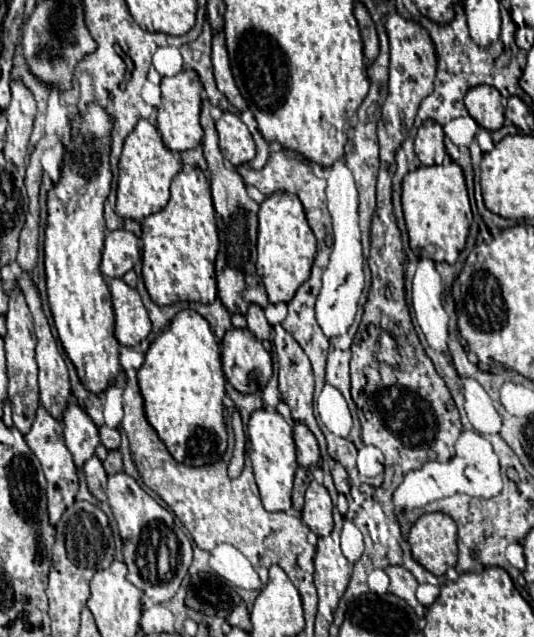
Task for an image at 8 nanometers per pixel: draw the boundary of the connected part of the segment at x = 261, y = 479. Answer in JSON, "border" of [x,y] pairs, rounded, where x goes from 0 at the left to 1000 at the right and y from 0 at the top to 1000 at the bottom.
{"border":[[[487,641],[468,653],[464,688],[468,688],[468,722],[476,735],[476,750],[487,766],[494,797],[506,804],[543,801],[547,797],[547,754],[558,735],[547,669],[517,644]]]}

